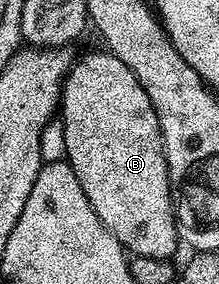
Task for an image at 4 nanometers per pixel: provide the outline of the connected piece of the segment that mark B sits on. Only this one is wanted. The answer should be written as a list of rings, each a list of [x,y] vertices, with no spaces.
[[[99,52],[88,53],[81,61],[80,58],[73,60],[72,69],[64,81],[64,89],[60,93],[58,106],[59,120],[64,120],[65,154],[63,153],[63,156],[66,158],[68,166],[74,171],[74,175],[78,175],[78,183],[82,183],[82,191],[86,191],[86,199],[90,199],[90,207],[94,207],[100,222],[120,240],[120,244],[129,254],[138,257],[153,257],[154,259],[171,258],[176,245],[178,246],[178,238],[176,236],[176,220],[172,214],[172,196],[170,195],[168,168],[166,167],[166,155],[164,154],[158,115],[150,103],[150,95],[146,95],[146,91],[142,91],[142,83],[138,83],[138,79],[134,79],[134,71],[130,71],[130,67],[126,67],[126,63],[122,63],[122,59],[118,59],[113,53]]]

